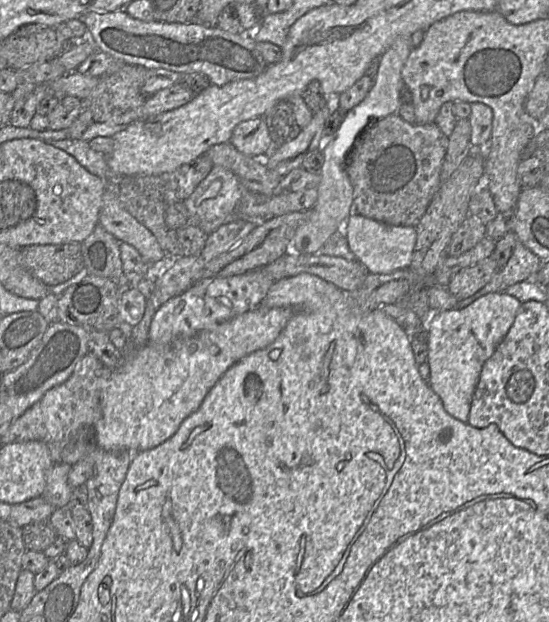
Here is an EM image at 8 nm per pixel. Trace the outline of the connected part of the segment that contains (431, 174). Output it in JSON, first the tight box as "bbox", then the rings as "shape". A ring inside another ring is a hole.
{"bbox":[345,113,448,227],"shape":[[[397,113],[374,120],[359,140],[349,162],[345,163],[353,187],[353,213],[351,214],[362,215],[388,225],[415,227],[439,189],[440,172],[447,146],[448,137],[442,133],[435,122],[411,124]]]}

